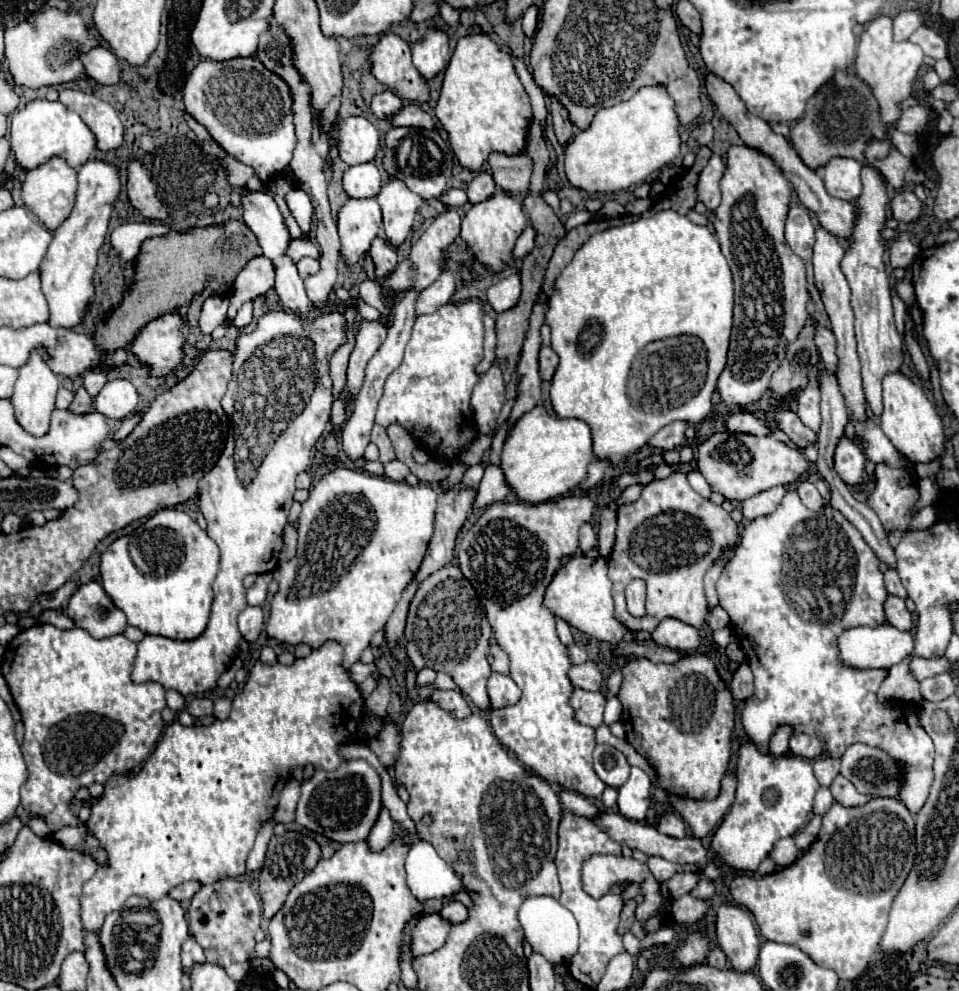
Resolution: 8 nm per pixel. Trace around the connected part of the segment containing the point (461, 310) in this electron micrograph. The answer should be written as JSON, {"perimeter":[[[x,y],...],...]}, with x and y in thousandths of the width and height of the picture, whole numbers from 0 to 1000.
{"perimeter":[[[485,304],[481,308],[466,306],[458,310],[454,316],[435,320],[429,342],[422,350],[422,358],[418,368],[404,380],[399,401],[395,403],[393,411],[393,429],[408,429],[414,427],[422,431],[429,441],[433,443],[435,451],[447,457],[452,463],[460,463],[464,467],[474,467],[481,463],[481,457],[491,449],[497,441],[497,431],[493,425],[493,415],[489,409],[491,395],[499,384],[497,368],[504,362],[504,308],[499,304]]]}

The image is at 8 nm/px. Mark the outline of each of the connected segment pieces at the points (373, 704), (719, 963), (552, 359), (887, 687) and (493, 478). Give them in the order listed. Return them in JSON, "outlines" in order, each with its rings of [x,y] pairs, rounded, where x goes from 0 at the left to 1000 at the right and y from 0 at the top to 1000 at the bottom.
{"outlines":[[[[397,681],[393,693],[389,695],[389,699],[381,705],[381,711],[387,715],[387,719],[391,724],[401,724],[404,713],[406,713],[406,703],[408,703],[408,689],[404,683]]],[[[746,956],[741,962],[739,962],[739,966],[737,966],[737,972],[741,974],[741,976],[748,976],[748,978],[756,978],[758,976],[758,964],[750,958],[750,956]]],[[[564,350],[564,356],[562,356],[562,376],[564,376],[564,382],[575,384],[581,368],[583,368],[581,356],[575,350]]],[[[944,663],[940,669],[931,671],[927,675],[925,685],[921,687],[914,698],[918,707],[922,706],[944,706],[958,709],[962,707],[960,699],[958,699],[958,687],[952,683],[948,669],[952,663]]],[[[508,453],[502,463],[502,467],[506,469],[506,477],[504,477],[502,487],[497,489],[493,514],[506,514],[508,510],[518,508],[518,506],[527,506],[533,499],[533,493],[529,491],[522,473],[518,469],[510,467],[510,459],[512,459],[512,453]]]]}

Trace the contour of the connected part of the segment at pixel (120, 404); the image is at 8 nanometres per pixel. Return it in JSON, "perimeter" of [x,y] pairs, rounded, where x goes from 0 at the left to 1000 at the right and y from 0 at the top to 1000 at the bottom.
{"perimeter":[[[132,382],[112,384],[109,391],[99,401],[99,413],[114,423],[128,423],[143,413],[143,395]]]}

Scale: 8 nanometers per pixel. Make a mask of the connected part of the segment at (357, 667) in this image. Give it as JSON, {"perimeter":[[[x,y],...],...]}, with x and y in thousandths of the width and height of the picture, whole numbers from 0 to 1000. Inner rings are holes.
{"perimeter":[[[376,667],[370,669],[364,677],[366,677],[366,683],[368,683],[370,687],[379,687],[379,685],[383,685],[385,681],[391,681],[391,685],[395,685],[395,681],[397,681],[395,675],[393,675],[389,669],[387,669],[387,671],[381,671],[381,669],[376,669]]]}

